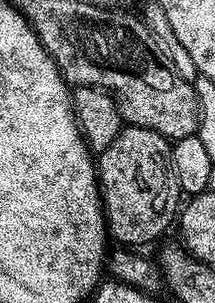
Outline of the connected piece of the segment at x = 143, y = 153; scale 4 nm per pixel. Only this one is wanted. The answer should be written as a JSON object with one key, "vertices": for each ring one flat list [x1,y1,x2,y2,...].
{"vertices":[[128,125,98,157,98,180,109,234,124,247,140,247,160,236,178,213,172,145,158,131]]}

